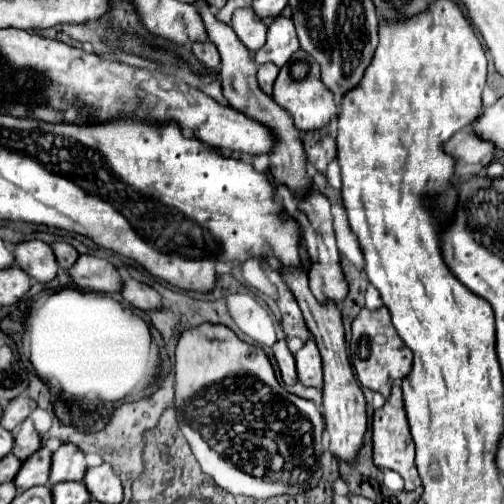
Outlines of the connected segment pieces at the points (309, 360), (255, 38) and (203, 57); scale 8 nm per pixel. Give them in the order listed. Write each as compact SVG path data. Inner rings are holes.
M308 340L296 354L296 370L298 380L304 386L320 386L322 384L322 360L314 340Z
M242 8L236 10L232 16L232 30L236 32L238 40L250 50L256 52L264 46L266 42L266 24L262 22L260 16L256 16L256 12L252 8Z
M204 42L204 44L192 44L192 52L196 56L196 60L208 68L208 70L216 70L218 64L220 64L220 56L214 48L212 42Z

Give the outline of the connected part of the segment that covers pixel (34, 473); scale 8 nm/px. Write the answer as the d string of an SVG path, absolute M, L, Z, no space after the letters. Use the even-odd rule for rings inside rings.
M42 446L22 462L20 472L14 476L14 486L18 492L24 492L32 486L44 486L48 482L50 456L52 452L46 446Z

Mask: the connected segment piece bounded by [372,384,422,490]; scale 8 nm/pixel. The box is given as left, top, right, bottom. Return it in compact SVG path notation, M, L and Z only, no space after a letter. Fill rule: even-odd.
M400 384L392 386L392 394L386 400L386 404L378 410L374 410L374 420L372 420L372 442L374 442L374 464L378 468L388 468L398 472L404 478L404 488L406 490L416 490L422 482L416 472L414 464L414 440L410 436L410 426L404 410L404 400L402 400L402 388Z

